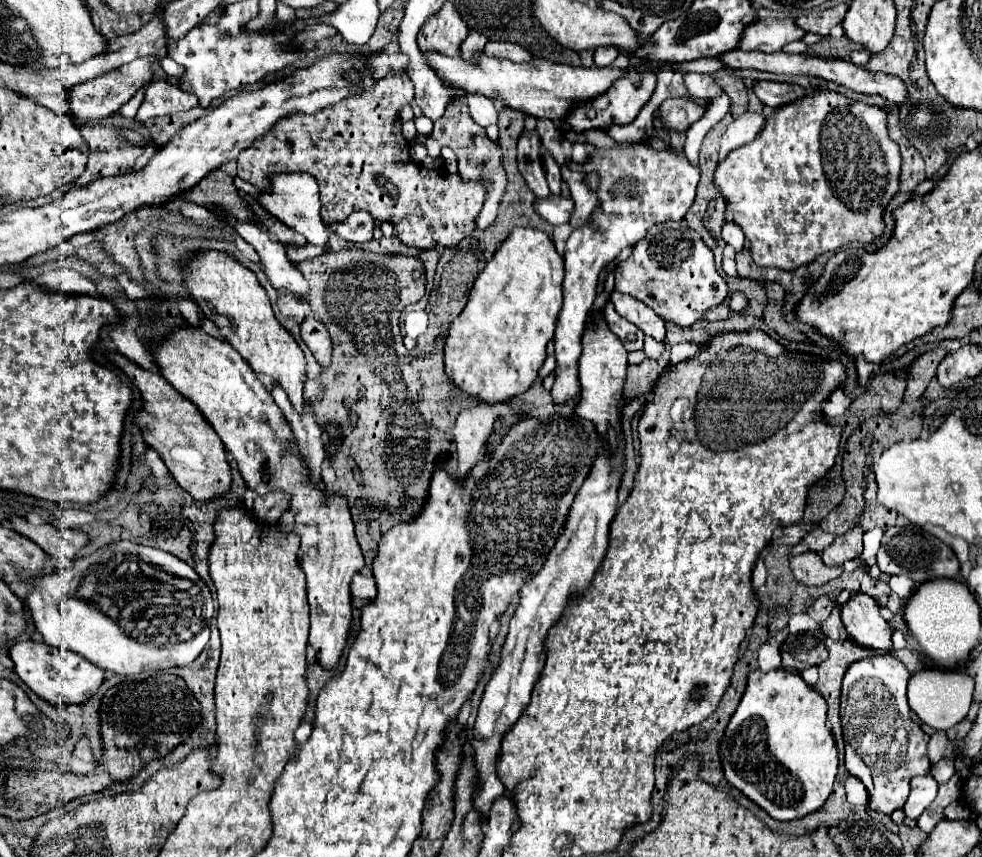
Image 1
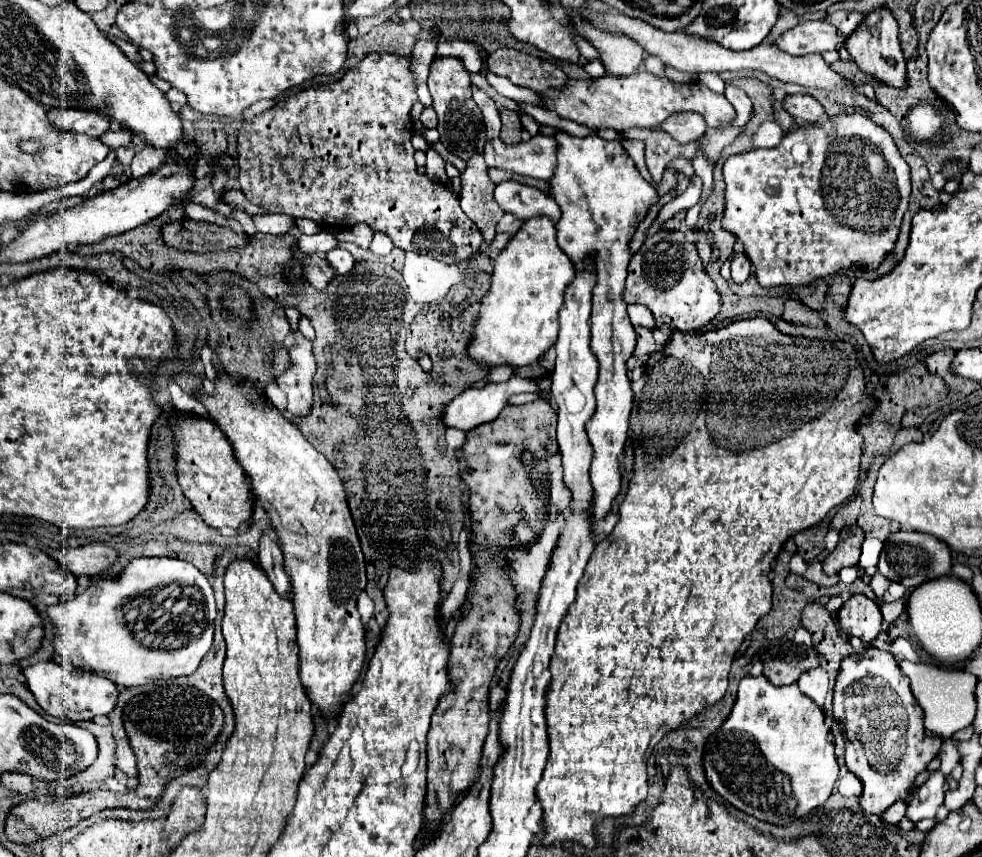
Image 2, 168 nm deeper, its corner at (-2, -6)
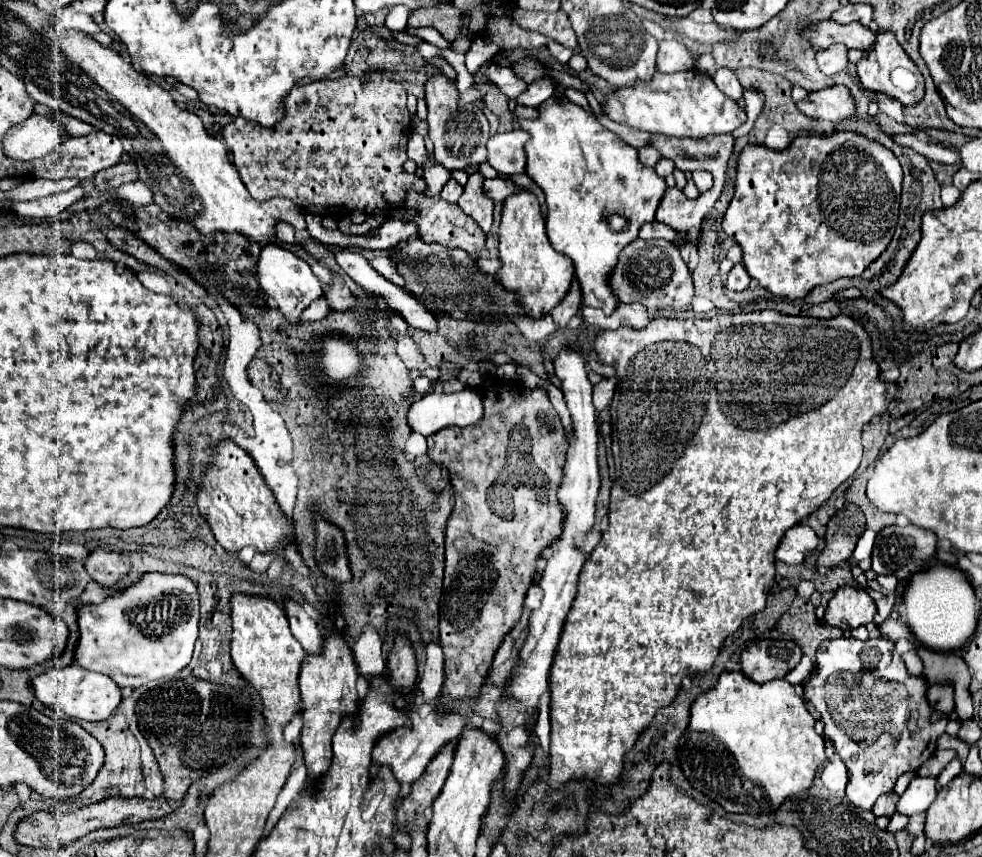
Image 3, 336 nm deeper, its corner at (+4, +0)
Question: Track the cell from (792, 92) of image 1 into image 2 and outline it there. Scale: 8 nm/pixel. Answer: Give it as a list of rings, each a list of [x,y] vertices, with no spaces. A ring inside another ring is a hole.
[[[790,94],[784,98],[782,106],[790,116],[794,116],[796,124],[800,124],[802,120],[814,124],[814,122],[826,118],[824,108],[818,104],[816,98],[808,96],[808,94]]]

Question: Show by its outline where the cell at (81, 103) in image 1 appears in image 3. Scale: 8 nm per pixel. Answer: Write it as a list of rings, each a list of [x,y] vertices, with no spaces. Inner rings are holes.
[[[32,114],[18,126],[12,126],[4,136],[4,152],[14,160],[34,160],[44,158],[62,142],[62,132],[52,118],[42,114]]]

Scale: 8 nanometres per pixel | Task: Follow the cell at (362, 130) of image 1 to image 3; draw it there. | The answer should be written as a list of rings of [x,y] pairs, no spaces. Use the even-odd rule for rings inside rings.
[[[372,72],[366,76],[326,78],[304,86],[296,85],[290,92],[290,98],[286,98],[286,118],[282,118],[278,126],[264,128],[256,122],[236,118],[222,130],[222,136],[242,182],[256,200],[290,198],[292,202],[298,202],[304,212],[328,218],[344,218],[354,210],[372,214],[374,208],[380,208],[388,216],[406,216],[414,222],[418,226],[418,236],[424,238],[424,242],[438,242],[448,248],[478,254],[486,242],[486,234],[478,228],[478,224],[470,216],[462,214],[458,204],[450,204],[442,198],[424,198],[424,180],[416,174],[404,172],[402,164],[408,160],[406,142],[410,132],[410,112],[406,108],[404,86],[382,72]]]

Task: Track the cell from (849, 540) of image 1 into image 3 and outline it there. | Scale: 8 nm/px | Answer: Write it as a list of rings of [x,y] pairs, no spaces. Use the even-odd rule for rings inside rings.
[[[844,504],[828,522],[824,548],[818,556],[818,566],[836,568],[852,558],[858,538],[866,530],[866,518],[856,504]]]

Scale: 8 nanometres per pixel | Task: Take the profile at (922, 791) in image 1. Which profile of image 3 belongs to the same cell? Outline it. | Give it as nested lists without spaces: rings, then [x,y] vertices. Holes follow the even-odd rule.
[[[910,782],[906,792],[900,796],[896,810],[904,816],[922,814],[936,798],[936,782]]]

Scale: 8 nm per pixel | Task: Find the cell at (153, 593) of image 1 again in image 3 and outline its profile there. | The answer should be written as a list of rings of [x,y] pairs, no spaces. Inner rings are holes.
[[[146,572],[142,580],[102,604],[80,608],[80,642],[76,664],[106,674],[120,688],[138,688],[146,682],[174,676],[188,666],[198,638],[198,590],[182,574]]]

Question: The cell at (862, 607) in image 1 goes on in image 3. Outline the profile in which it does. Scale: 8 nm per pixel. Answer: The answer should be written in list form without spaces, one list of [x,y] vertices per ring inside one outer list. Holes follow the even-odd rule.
[[[842,586],[834,592],[832,600],[828,602],[824,620],[830,626],[846,630],[866,626],[868,622],[874,620],[874,616],[876,616],[876,604],[864,590]]]

